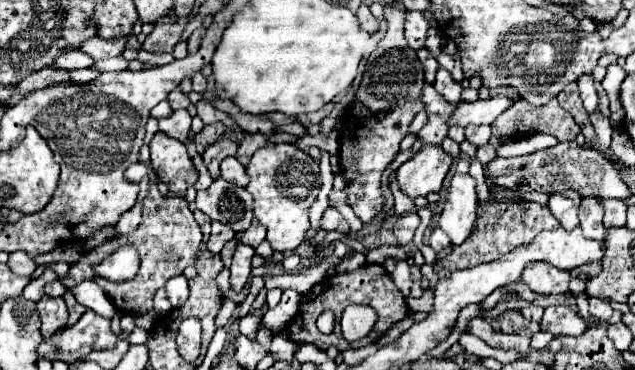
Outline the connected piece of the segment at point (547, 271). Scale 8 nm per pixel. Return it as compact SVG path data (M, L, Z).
M533 262L525 268L521 280L537 294L567 294L571 272L559 270L547 262Z

